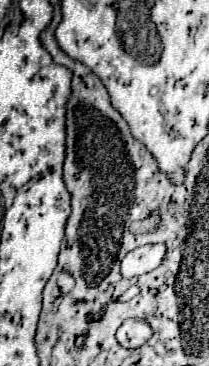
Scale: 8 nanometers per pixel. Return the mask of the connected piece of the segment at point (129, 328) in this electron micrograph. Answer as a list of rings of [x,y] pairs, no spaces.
[[[128,318],[124,324],[116,330],[116,340],[126,350],[134,350],[148,342],[152,336],[152,326],[144,318]]]

